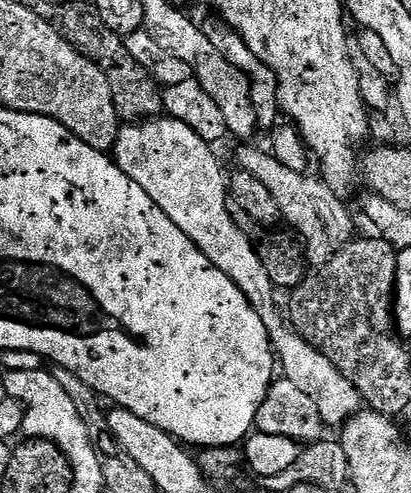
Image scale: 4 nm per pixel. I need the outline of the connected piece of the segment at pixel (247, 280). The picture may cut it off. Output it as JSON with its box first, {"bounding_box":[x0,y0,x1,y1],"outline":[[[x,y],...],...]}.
{"bounding_box":[111,118,362,425],"outline":[[[154,118],[126,123],[118,131],[117,141],[113,144],[111,155],[116,160],[119,170],[123,170],[123,174],[127,174],[127,178],[131,178],[131,182],[139,182],[139,186],[143,186],[143,190],[147,190],[147,198],[151,198],[151,202],[155,202],[155,206],[159,206],[159,210],[163,210],[163,214],[167,214],[167,218],[171,218],[171,222],[175,222],[175,226],[179,226],[179,230],[183,230],[183,234],[187,234],[187,238],[191,238],[191,242],[195,242],[197,249],[216,268],[223,270],[223,274],[227,274],[227,278],[231,278],[231,282],[235,282],[235,286],[239,286],[239,290],[245,295],[247,302],[251,302],[255,314],[259,314],[259,318],[263,318],[263,326],[267,326],[269,341],[273,344],[280,371],[281,368],[285,371],[282,372],[284,379],[295,382],[295,386],[299,386],[299,390],[303,390],[303,394],[307,394],[307,398],[311,398],[311,402],[315,402],[315,410],[319,410],[322,425],[344,425],[346,420],[362,411],[361,395],[355,390],[355,386],[351,386],[351,382],[347,382],[347,378],[343,378],[343,374],[339,374],[339,370],[331,362],[331,358],[327,358],[322,352],[315,350],[315,346],[308,344],[293,329],[282,305],[281,308],[277,305],[278,293],[273,287],[271,278],[267,278],[267,270],[263,270],[263,262],[259,262],[259,254],[254,241],[243,230],[239,230],[239,226],[233,221],[231,214],[227,214],[227,202],[231,199],[227,191],[227,172],[225,176],[213,151],[210,144],[203,142],[203,138],[199,138],[199,134],[195,134],[195,130],[191,130],[191,126],[172,118]]]}

